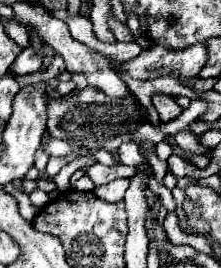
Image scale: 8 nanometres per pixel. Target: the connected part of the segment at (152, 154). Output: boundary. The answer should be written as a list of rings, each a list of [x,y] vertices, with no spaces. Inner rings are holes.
[[[148,150],[148,154],[146,154],[150,160],[150,166],[154,168],[154,174],[156,174],[156,180],[162,180],[164,178],[164,174],[166,174],[166,168],[168,168],[168,162],[164,162],[164,160],[160,160],[158,158],[158,154],[156,154],[156,150]]]

